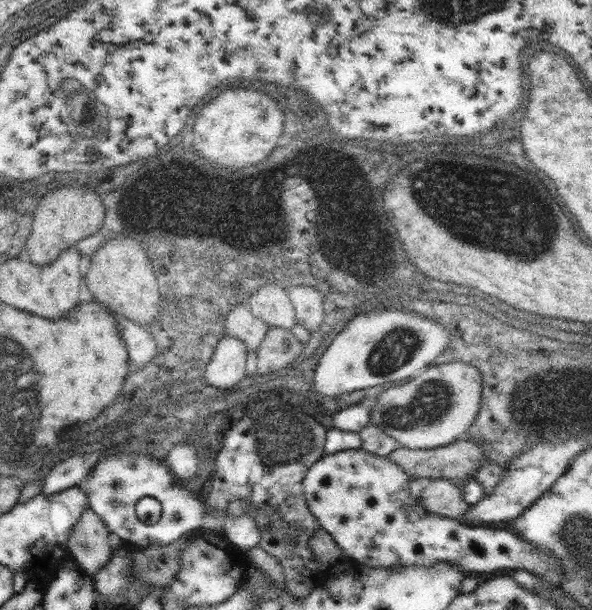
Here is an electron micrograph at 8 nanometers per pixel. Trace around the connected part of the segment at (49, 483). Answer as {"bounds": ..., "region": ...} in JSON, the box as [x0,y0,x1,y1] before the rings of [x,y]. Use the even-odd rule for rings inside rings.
{"bounds":[39,456,87,496],"region":[[[71,456],[67,460],[63,460],[49,474],[45,474],[39,494],[41,496],[51,496],[51,494],[67,490],[67,488],[83,486],[83,482],[87,478],[85,470],[87,470],[87,466],[85,466],[81,456]]]}

